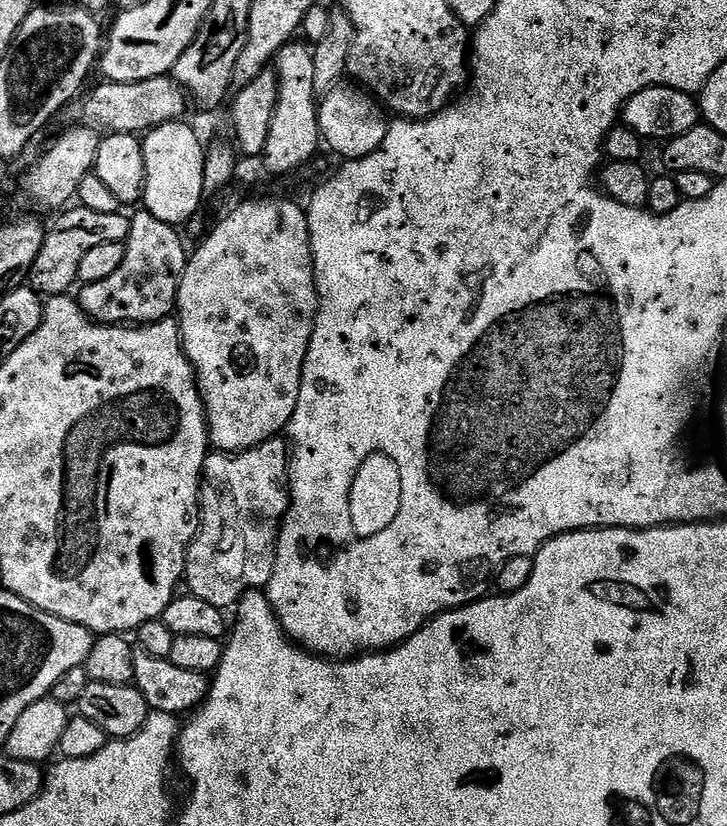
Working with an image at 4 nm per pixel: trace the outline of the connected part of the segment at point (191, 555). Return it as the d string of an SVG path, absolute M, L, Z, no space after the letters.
M273 438L262 442L258 446L246 449L245 452L218 452L213 451L204 460L204 470L200 481L200 502L198 505L198 527L196 537L188 545L188 554L184 562L184 576L187 591L193 596L202 598L222 610L228 610L235 605L236 601L249 590L260 590L267 585L268 579L272 576L272 567L276 561L276 538L280 530L281 523L286 515L286 469L288 467L288 453L290 445L287 439Z

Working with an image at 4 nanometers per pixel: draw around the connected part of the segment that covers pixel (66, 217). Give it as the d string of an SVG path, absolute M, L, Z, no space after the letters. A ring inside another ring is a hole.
M69 207L61 211L60 216L51 225L47 225L42 242L42 250L38 250L38 258L28 272L27 283L41 297L62 296L71 293L72 284L77 283L76 274L82 257L94 246L102 246L106 242L123 242L128 238L130 219L123 211L114 214L98 214L98 210Z

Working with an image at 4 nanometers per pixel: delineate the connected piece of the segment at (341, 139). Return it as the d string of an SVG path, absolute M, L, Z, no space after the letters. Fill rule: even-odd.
M341 82L329 92L323 93L318 111L320 130L326 134L327 147L329 144L338 155L344 156L340 158L345 161L360 160L363 156L378 151L382 146L382 138L386 138L388 133L390 120L385 109L363 88L348 82Z

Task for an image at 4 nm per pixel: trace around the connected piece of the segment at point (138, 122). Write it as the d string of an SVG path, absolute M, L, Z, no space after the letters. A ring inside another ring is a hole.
M171 75L158 78L146 78L146 82L130 82L129 84L100 85L79 101L81 125L99 130L104 134L114 132L131 132L147 134L152 129L179 121L184 112L186 94Z

